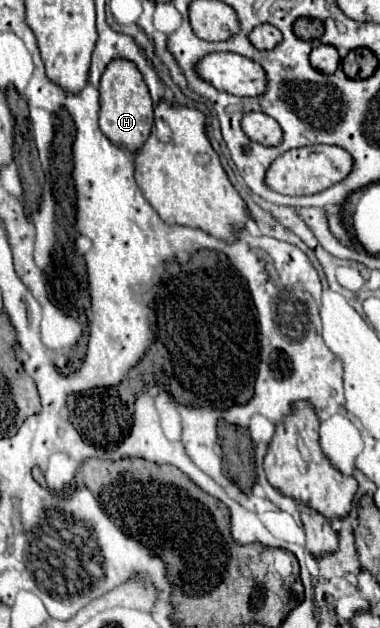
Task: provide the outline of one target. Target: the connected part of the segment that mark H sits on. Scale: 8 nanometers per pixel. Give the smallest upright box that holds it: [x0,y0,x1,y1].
[100,59,154,153]

